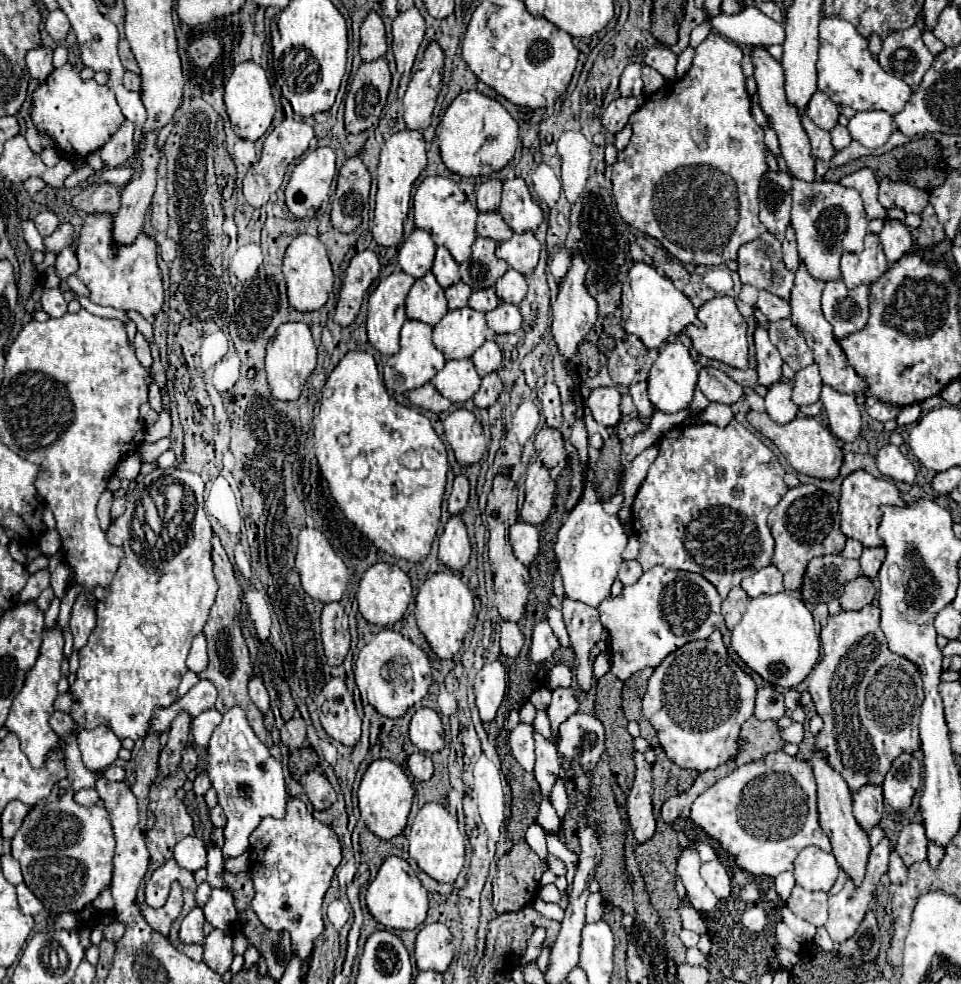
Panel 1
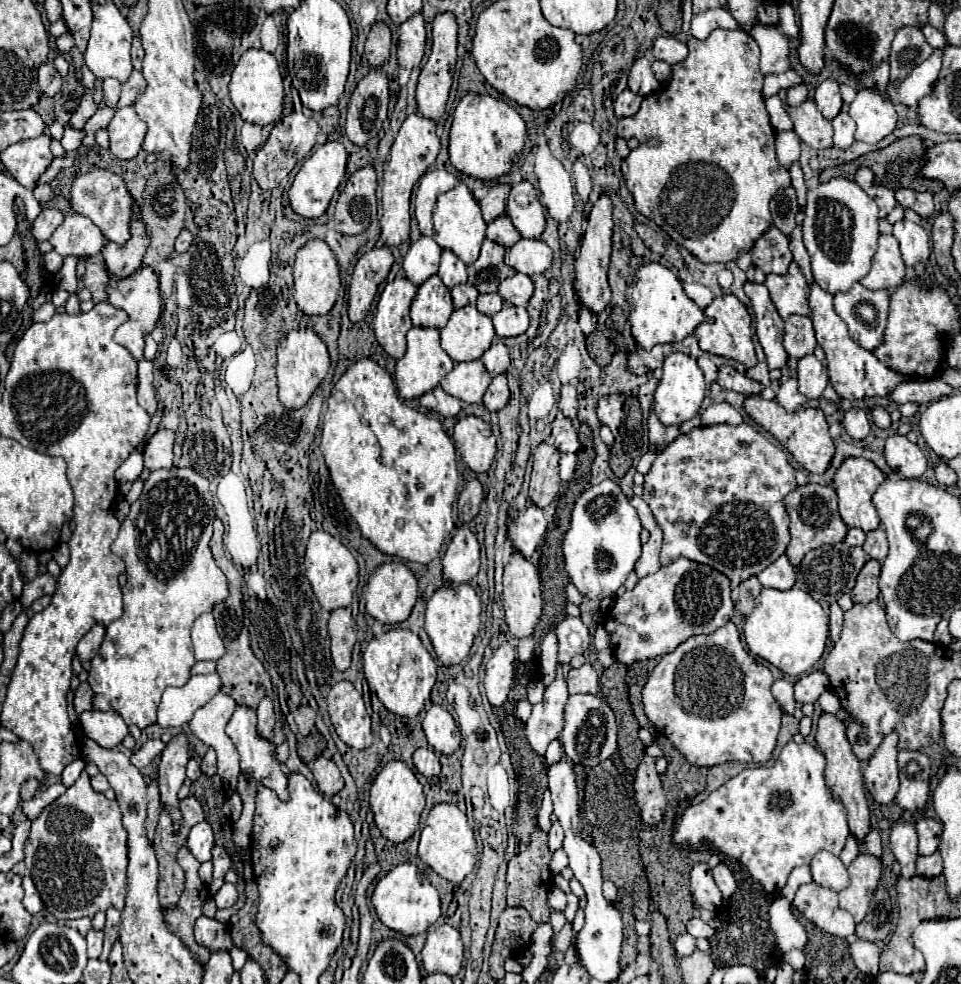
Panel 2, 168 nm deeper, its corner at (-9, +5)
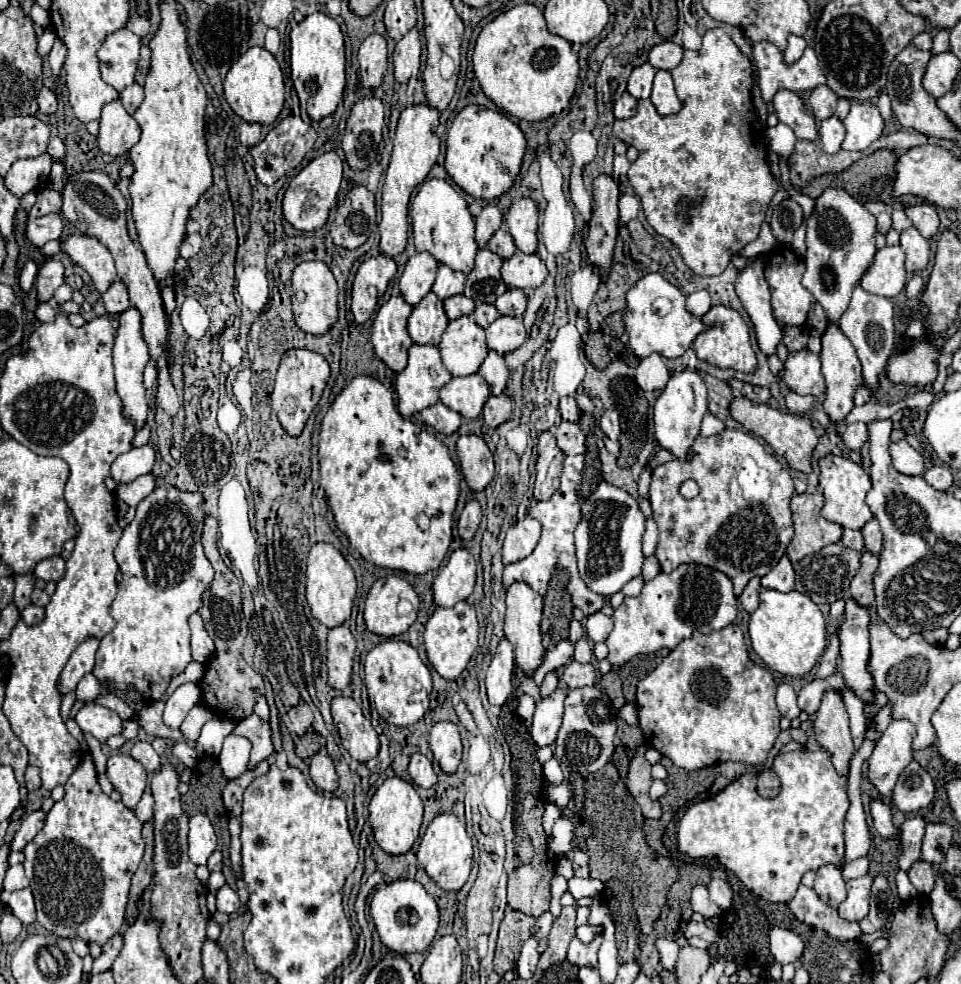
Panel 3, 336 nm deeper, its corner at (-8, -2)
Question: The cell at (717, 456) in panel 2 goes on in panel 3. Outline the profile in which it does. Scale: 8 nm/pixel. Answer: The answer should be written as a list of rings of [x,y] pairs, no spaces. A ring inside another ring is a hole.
[[[724,429],[714,437],[698,437],[692,449],[694,457],[690,457],[690,461],[668,461],[652,471],[650,503],[654,521],[660,529],[656,559],[664,573],[674,571],[682,563],[700,563],[718,569],[732,579],[734,593],[740,595],[752,577],[764,577],[780,561],[794,537],[790,513],[794,483],[780,461],[766,453],[748,431]],[[686,479],[694,479],[700,487],[700,493],[694,499],[684,499],[678,491],[680,483]]]

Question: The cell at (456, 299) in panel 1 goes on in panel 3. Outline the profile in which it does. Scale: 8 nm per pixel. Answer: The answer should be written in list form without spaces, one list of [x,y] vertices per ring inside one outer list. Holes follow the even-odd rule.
[[[454,295],[454,297],[444,299],[444,309],[446,309],[448,319],[454,321],[462,315],[470,315],[474,311],[474,301],[464,297],[464,295]]]

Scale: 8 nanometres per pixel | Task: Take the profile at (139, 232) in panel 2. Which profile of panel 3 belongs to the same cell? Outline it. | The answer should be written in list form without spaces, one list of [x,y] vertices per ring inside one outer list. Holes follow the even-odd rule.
[[[114,281],[110,285],[110,289],[102,295],[102,301],[104,301],[108,315],[120,315],[120,313],[124,313],[124,309],[130,309],[128,291],[122,281]]]

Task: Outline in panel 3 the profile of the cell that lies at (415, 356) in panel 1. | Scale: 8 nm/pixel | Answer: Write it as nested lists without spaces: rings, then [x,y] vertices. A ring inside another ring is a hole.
[[[412,345],[408,351],[408,365],[396,379],[396,393],[398,393],[398,411],[402,417],[412,417],[414,413],[438,403],[438,391],[446,385],[452,375],[440,361],[440,351],[434,345]]]

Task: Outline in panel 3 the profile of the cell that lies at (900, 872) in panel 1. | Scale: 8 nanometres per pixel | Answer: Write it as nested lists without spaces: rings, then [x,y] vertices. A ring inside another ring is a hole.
[[[914,815],[914,817],[906,819],[900,825],[900,845],[902,845],[902,853],[900,853],[898,865],[904,871],[908,871],[912,867],[912,863],[920,859],[924,825],[926,825],[926,821],[924,821],[922,815]]]

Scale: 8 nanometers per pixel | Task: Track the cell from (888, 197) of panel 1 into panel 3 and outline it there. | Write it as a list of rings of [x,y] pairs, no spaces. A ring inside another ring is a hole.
[[[922,203],[922,205],[914,205],[914,207],[906,207],[904,211],[910,217],[912,225],[922,233],[922,237],[932,239],[938,233],[940,219],[938,219],[938,213],[936,213],[934,205]]]

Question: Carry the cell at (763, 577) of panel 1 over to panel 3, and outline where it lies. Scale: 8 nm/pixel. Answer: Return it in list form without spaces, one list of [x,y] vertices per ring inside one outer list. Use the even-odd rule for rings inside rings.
[[[786,555],[778,561],[778,565],[768,575],[762,577],[762,587],[776,589],[782,593],[788,593],[794,589],[794,569]]]

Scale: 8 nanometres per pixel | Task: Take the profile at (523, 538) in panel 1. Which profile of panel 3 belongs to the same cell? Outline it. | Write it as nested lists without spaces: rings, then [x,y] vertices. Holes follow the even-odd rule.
[[[524,517],[516,521],[516,525],[512,525],[506,531],[502,547],[502,563],[510,565],[528,557],[534,551],[538,539],[540,539],[540,523],[536,519]]]

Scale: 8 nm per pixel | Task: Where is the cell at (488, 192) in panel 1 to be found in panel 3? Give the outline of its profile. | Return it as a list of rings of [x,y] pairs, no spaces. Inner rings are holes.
[[[494,205],[484,207],[480,217],[476,217],[476,243],[478,243],[478,247],[486,247],[488,239],[498,231],[500,225],[502,225],[500,209]]]

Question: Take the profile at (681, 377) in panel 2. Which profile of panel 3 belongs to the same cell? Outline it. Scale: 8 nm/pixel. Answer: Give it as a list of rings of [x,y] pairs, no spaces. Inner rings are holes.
[[[694,371],[674,373],[654,405],[656,443],[662,449],[670,451],[676,459],[688,459],[692,455],[692,443],[700,435],[700,423],[706,411],[708,411],[708,401],[706,401],[706,385],[702,377]]]

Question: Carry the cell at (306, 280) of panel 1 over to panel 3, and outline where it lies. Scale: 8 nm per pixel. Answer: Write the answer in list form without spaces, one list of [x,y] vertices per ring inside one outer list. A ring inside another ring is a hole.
[[[306,261],[294,269],[292,275],[292,305],[294,305],[294,321],[304,333],[322,335],[328,333],[330,327],[338,321],[338,289],[336,279],[326,263],[322,261]]]

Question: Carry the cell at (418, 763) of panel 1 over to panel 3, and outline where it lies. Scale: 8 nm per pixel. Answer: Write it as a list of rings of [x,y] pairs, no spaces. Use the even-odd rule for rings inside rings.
[[[414,753],[410,757],[410,765],[408,765],[408,775],[412,777],[412,781],[418,787],[432,787],[436,783],[436,773],[432,769],[430,759],[426,759],[422,753]]]

